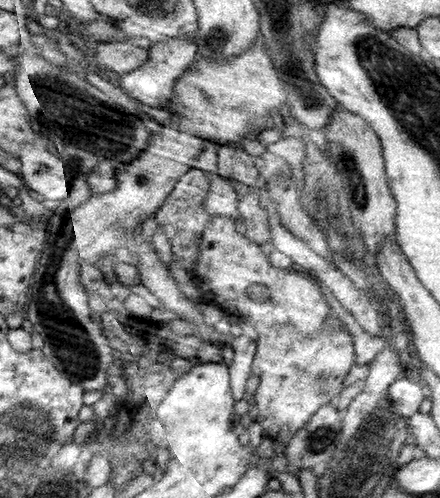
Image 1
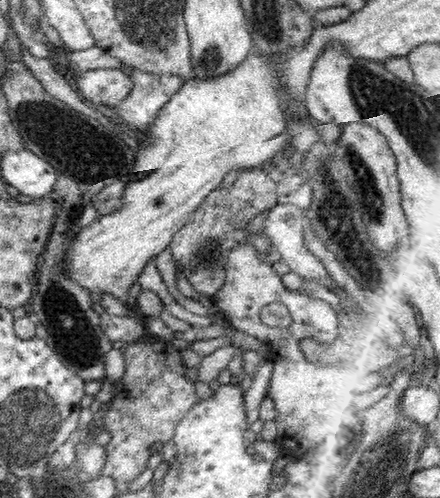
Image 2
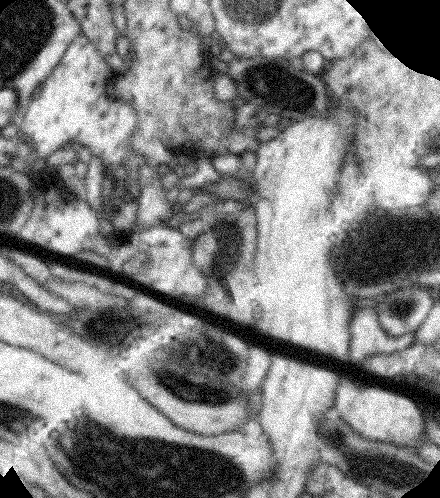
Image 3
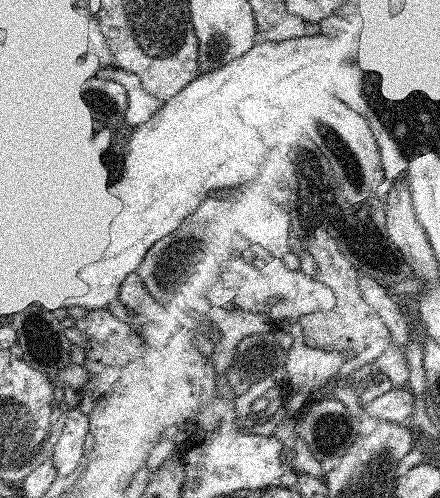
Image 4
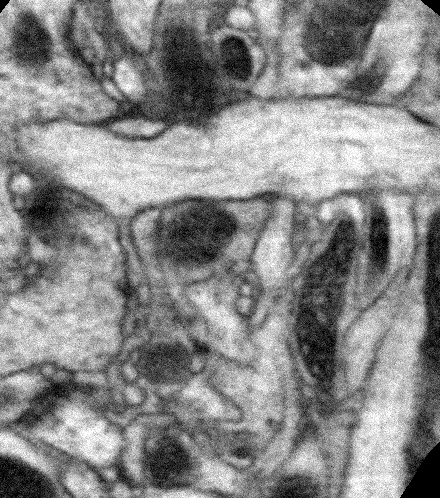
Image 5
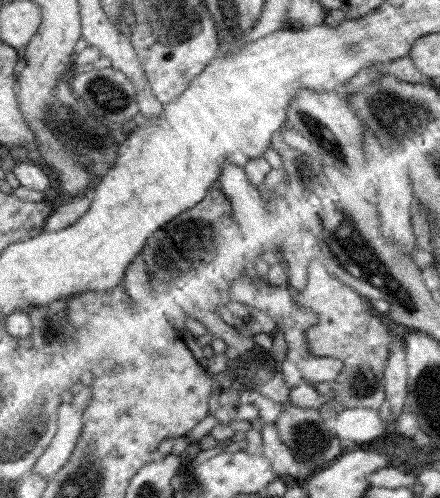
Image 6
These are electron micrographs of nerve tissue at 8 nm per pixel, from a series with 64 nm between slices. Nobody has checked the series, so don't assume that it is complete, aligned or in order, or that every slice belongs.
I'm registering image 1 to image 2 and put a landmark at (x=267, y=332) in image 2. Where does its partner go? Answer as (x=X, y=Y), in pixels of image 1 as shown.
(x=251, y=311)

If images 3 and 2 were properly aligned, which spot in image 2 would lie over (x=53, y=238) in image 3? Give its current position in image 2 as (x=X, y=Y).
(x=320, y=395)

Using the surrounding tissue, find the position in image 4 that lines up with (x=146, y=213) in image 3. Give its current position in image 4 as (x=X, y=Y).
(x=242, y=329)

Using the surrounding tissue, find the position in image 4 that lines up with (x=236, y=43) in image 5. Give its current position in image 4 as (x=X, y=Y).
(x=91, y=93)

